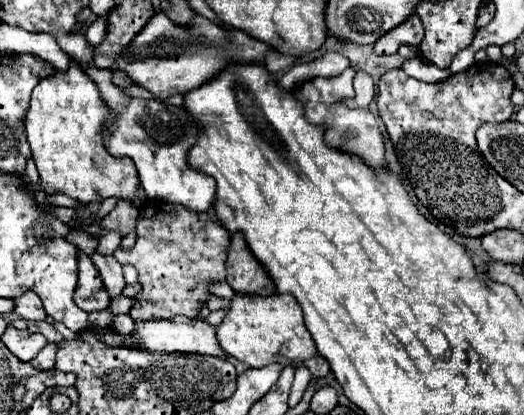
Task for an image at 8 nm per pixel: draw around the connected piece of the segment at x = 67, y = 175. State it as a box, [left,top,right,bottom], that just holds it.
[26,61,142,207]

